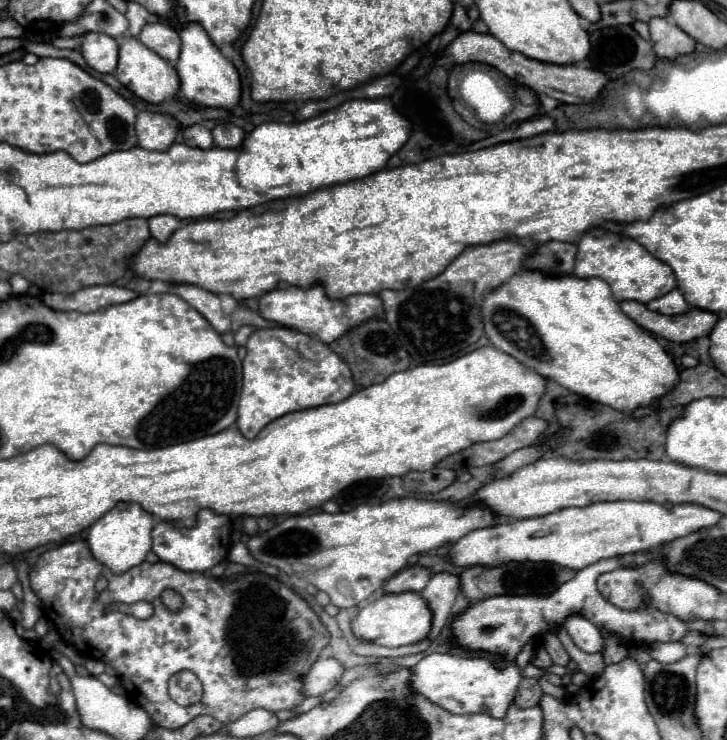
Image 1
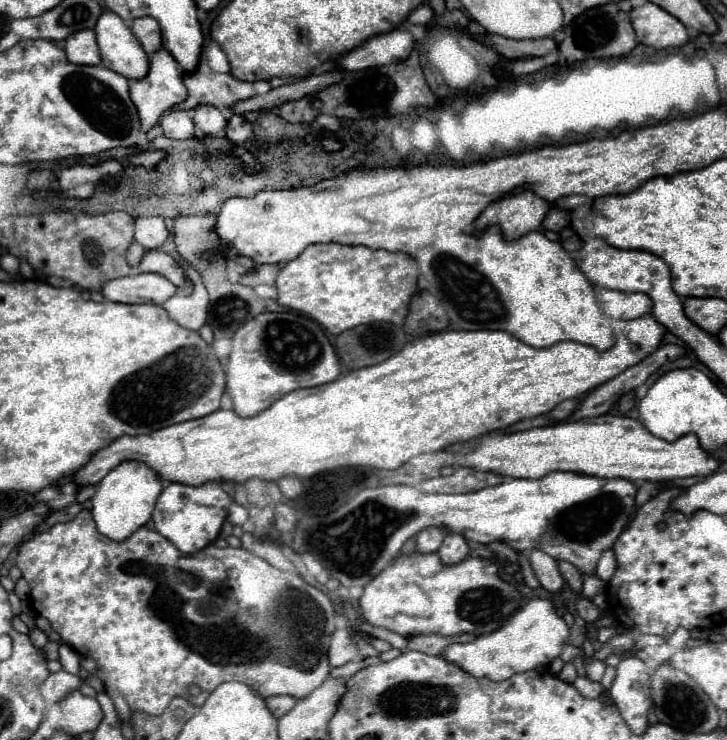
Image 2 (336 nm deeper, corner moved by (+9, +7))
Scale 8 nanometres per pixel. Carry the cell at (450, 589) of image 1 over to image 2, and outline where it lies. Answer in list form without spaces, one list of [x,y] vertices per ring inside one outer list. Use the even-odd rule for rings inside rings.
[[[447,533],[443,545],[439,547],[439,557],[443,563],[459,563],[469,555],[467,539],[461,533]]]

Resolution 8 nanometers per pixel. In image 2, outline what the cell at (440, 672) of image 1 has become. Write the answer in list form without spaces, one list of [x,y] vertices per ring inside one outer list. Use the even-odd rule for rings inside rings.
[[[533,597],[529,599],[501,629],[481,635],[471,643],[453,643],[441,657],[459,665],[473,677],[489,677],[491,681],[503,681],[515,673],[537,669],[539,665],[547,667],[555,657],[559,657],[569,637],[569,627],[565,619],[557,613],[553,599]]]

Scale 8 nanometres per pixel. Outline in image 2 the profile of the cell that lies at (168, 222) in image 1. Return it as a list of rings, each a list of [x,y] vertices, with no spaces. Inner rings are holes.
[[[143,217],[135,221],[135,241],[145,249],[159,249],[167,237],[169,231],[161,217]]]

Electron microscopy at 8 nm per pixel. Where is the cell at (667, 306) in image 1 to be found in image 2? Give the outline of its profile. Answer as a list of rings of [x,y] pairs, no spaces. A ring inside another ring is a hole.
[[[595,287],[601,311],[609,319],[637,319],[651,311],[651,299],[645,293],[625,293]]]

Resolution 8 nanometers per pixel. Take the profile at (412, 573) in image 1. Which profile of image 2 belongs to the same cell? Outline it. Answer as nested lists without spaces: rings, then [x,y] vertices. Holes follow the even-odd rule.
[[[425,527],[419,535],[417,535],[417,551],[421,553],[433,553],[439,549],[443,537],[445,537],[445,529],[443,527]]]

